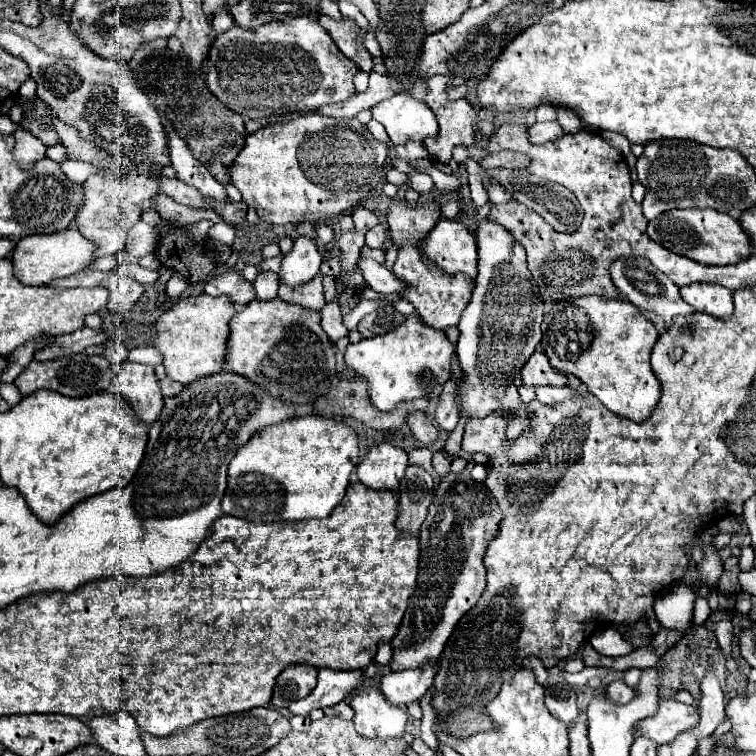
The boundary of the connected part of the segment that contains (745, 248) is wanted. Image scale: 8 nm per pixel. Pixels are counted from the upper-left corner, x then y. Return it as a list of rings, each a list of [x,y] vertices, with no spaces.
[[[668,210],[648,222],[648,234],[674,254],[682,254],[700,264],[736,264],[750,256],[752,240],[738,220],[716,210]]]

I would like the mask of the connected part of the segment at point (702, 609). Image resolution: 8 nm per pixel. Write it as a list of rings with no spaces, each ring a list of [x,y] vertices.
[[[698,598],[694,604],[694,624],[702,624],[710,614],[710,606],[706,598]]]

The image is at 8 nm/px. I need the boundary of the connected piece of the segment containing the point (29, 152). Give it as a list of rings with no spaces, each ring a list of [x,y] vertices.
[[[20,128],[16,130],[14,138],[16,138],[14,158],[16,158],[18,166],[22,170],[32,170],[34,164],[46,156],[46,146],[38,138],[34,138],[30,132],[20,130]]]

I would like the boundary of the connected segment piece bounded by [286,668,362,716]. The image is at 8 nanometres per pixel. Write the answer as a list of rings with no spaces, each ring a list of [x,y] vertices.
[[[320,668],[318,672],[318,686],[300,700],[290,702],[286,708],[294,716],[308,716],[314,708],[326,708],[342,702],[358,684],[360,684],[360,670],[332,670]]]

